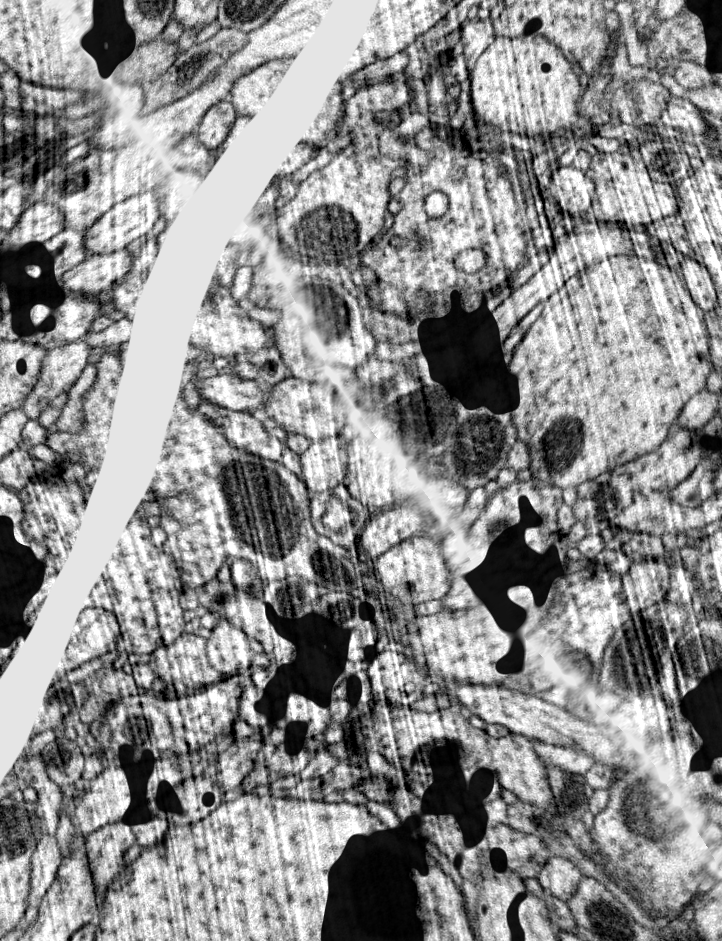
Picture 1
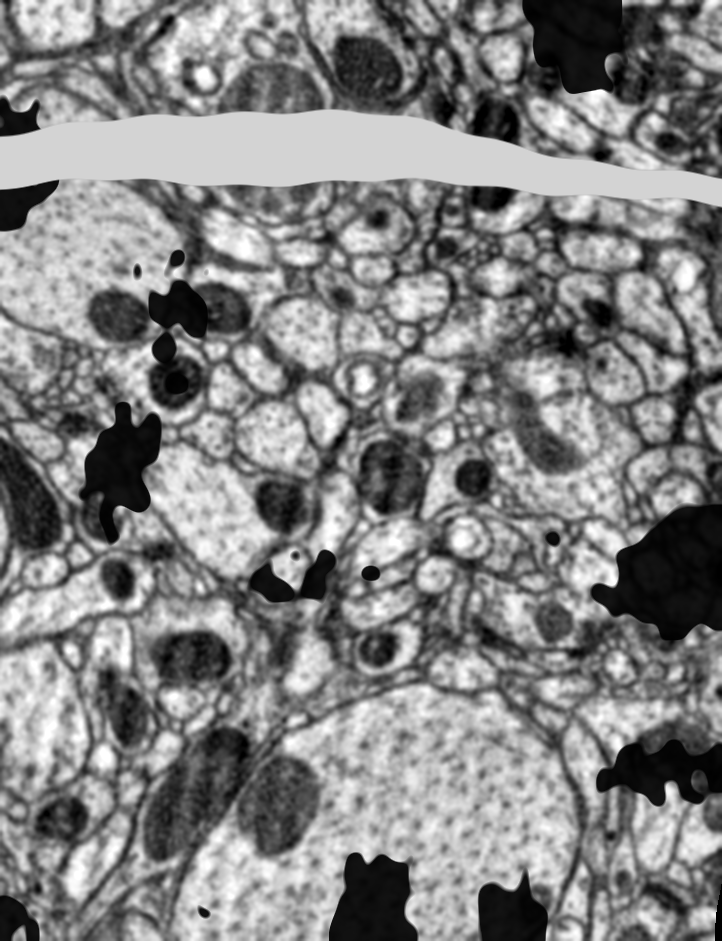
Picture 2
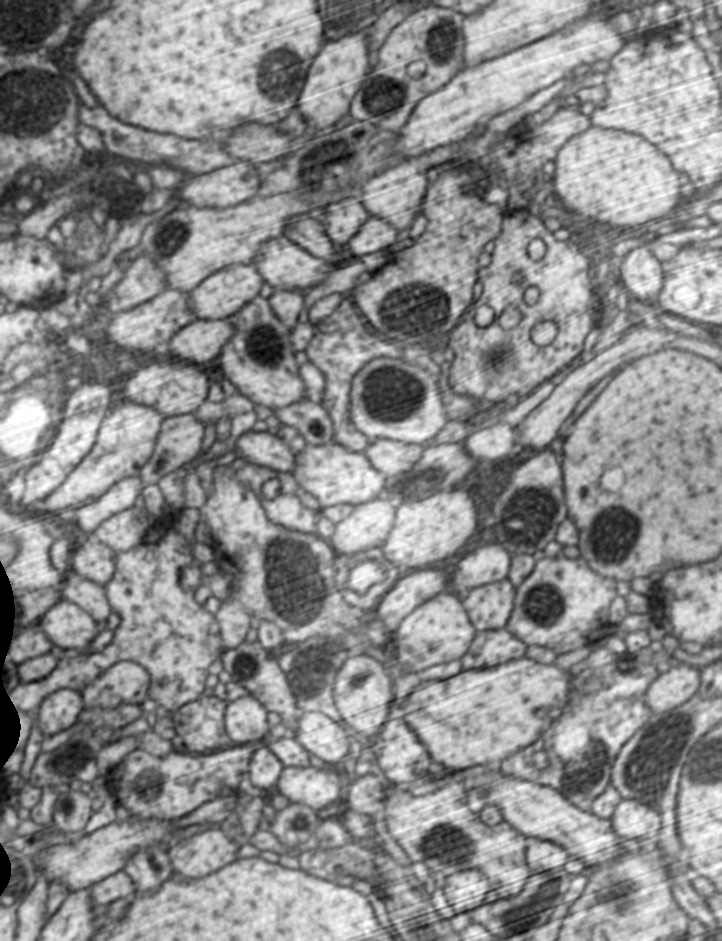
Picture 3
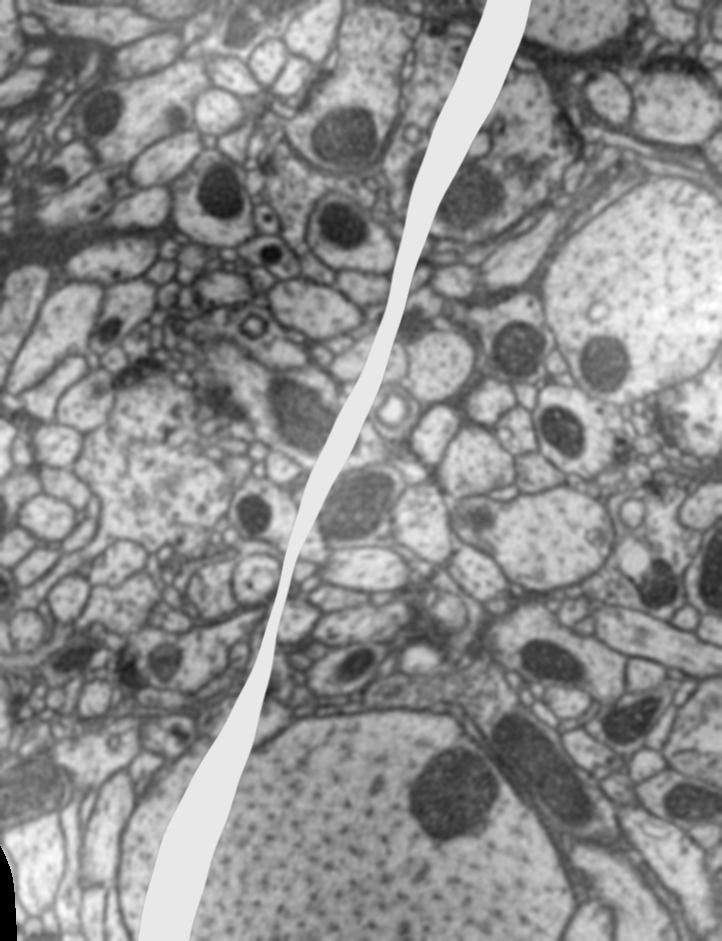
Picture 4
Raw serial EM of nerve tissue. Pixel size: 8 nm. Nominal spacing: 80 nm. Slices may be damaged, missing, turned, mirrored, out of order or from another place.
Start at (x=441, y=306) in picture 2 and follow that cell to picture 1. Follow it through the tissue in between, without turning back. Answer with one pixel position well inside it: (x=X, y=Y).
(x=300, y=408)

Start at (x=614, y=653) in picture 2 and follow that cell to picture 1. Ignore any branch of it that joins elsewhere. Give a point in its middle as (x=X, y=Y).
(x=63, y=761)

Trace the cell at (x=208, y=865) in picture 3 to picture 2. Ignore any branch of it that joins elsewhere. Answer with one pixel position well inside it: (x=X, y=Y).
(x=460, y=668)

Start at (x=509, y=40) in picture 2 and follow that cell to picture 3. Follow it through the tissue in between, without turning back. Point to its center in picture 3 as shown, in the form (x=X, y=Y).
(x=284, y=265)

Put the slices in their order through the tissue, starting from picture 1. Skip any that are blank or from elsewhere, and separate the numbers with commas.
1, 3, 4, 2

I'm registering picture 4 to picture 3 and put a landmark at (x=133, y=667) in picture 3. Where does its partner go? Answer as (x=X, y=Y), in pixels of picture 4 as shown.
(x=133, y=545)

